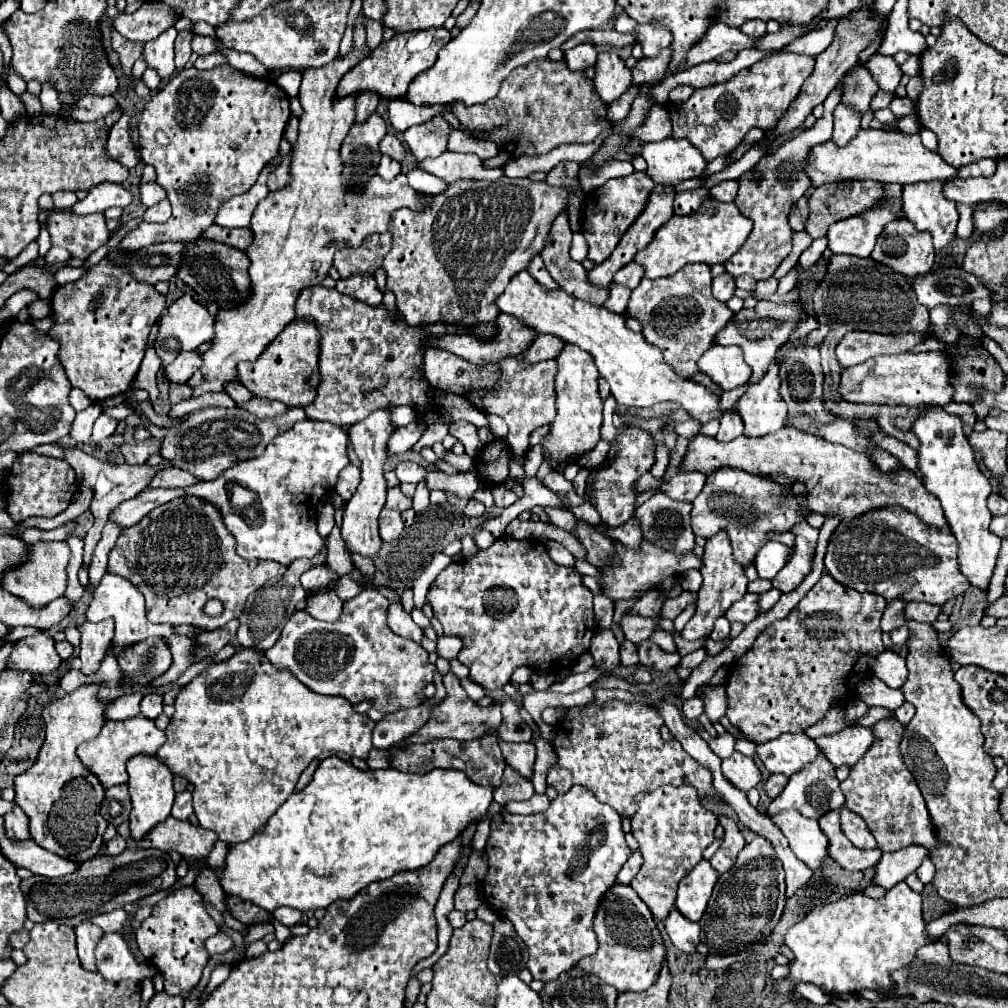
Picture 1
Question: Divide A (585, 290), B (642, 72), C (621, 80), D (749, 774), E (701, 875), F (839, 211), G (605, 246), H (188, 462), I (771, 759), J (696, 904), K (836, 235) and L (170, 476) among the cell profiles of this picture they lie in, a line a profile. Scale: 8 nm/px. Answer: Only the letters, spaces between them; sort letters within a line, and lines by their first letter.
A
B
C
D
E J
F
G
H
I
K
L

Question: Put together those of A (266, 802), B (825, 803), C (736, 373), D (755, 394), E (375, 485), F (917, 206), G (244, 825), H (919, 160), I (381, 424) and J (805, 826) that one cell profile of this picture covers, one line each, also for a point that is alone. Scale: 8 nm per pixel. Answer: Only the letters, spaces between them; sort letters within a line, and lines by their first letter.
A G
B
C
D
E I
F
H
J

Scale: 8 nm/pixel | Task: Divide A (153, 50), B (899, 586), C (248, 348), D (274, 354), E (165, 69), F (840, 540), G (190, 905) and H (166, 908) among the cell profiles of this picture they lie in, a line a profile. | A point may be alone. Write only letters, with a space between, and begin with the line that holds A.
A E
B F
C
D
G H

